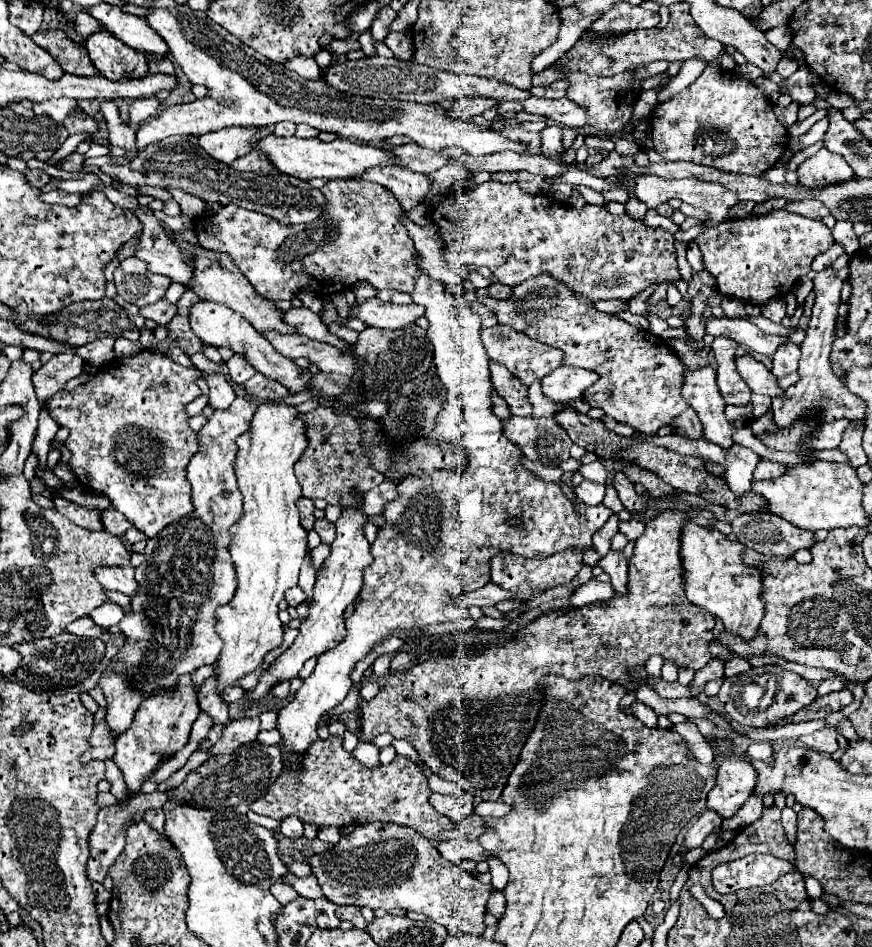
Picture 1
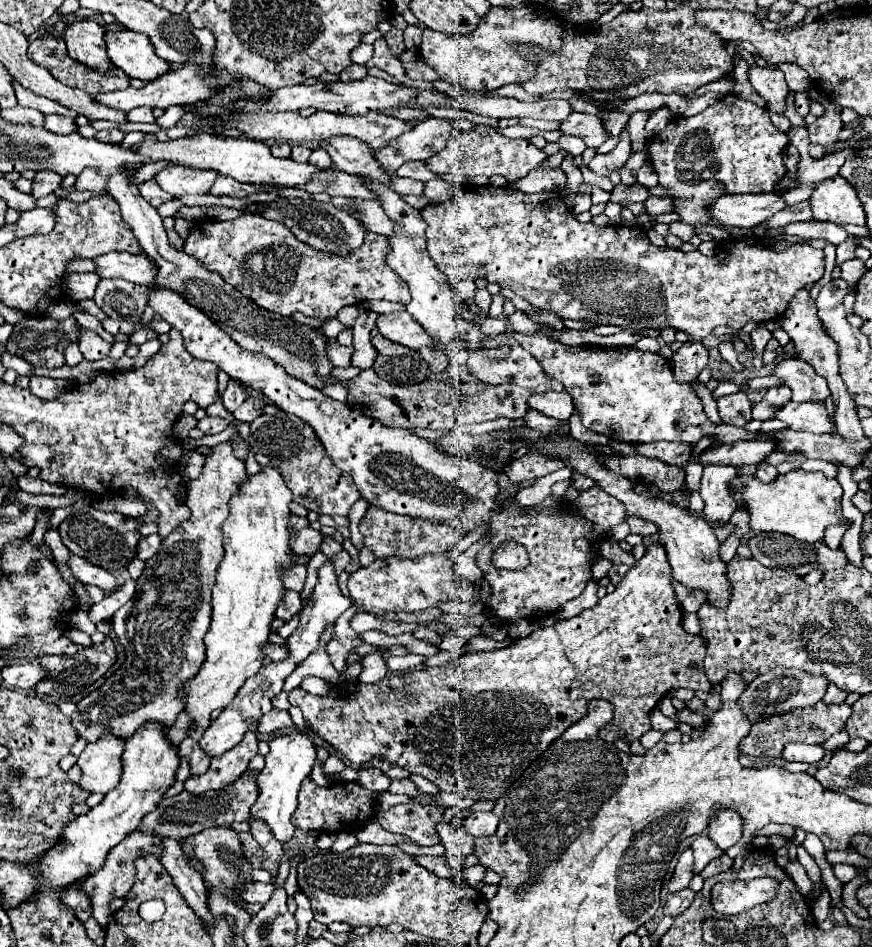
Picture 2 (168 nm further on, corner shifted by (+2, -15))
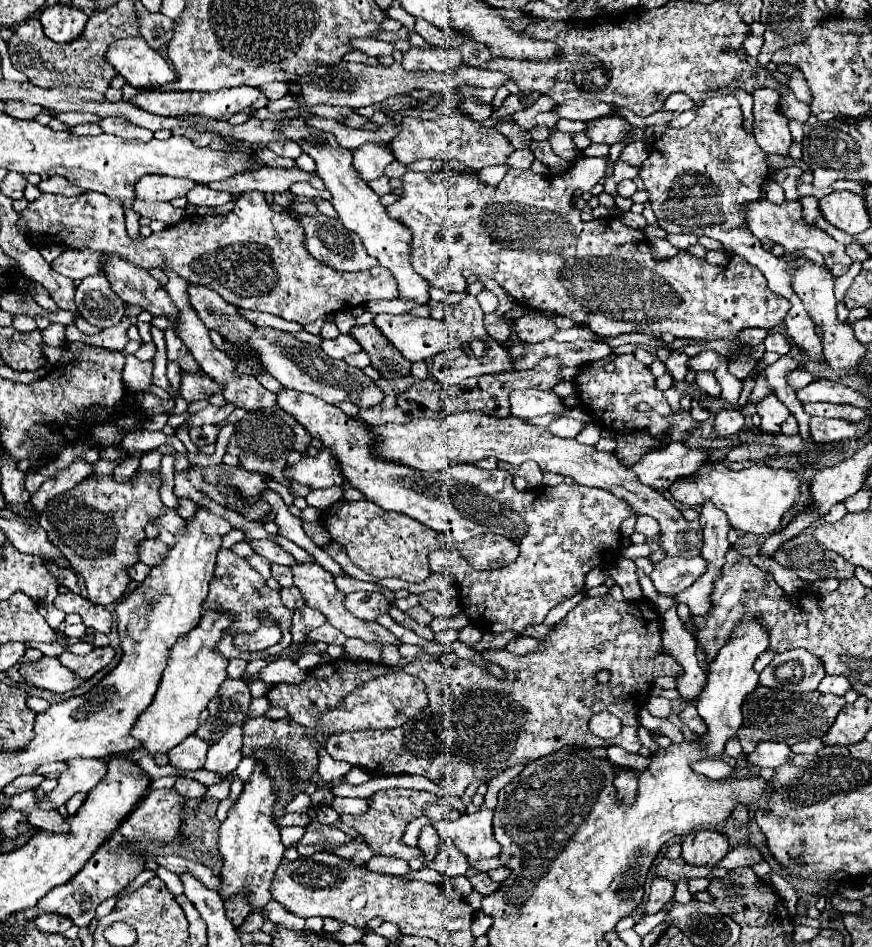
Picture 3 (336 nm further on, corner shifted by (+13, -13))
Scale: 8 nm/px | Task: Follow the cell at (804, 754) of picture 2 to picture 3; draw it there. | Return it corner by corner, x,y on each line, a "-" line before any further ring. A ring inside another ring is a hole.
762,743
746,757
746,763
760,769
776,769
788,761
790,753
790,747
784,743

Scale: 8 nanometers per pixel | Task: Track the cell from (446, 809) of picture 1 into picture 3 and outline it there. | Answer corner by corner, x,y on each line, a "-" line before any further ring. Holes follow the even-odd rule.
440,841
438,855
430,863
430,869
436,869
446,879
452,879
452,877
464,875
468,871
468,861
466,861
466,857
452,843

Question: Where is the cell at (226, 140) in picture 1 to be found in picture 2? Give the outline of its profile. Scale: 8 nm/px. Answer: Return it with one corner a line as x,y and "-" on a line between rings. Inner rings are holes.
167,167
157,173
157,183
171,195
197,195
207,193
217,179
215,171
197,171
197,167

